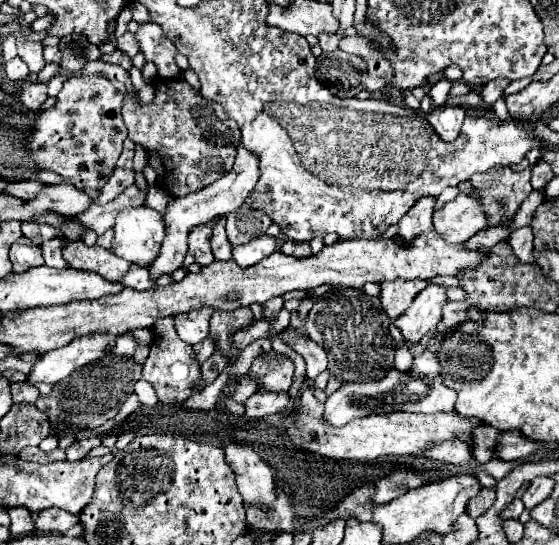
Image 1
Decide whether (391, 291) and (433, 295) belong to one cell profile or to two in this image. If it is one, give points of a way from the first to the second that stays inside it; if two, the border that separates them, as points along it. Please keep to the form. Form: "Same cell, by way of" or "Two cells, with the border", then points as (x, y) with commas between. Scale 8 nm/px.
Two cells, with the border (394, 320), (404, 314), (409, 305), (416, 299), (416, 296), (424, 288), (427, 288), (429, 283)

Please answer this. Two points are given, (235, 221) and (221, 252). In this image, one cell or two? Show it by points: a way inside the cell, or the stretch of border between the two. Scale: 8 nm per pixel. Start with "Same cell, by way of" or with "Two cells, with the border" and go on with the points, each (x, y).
Two cells, with the border (225, 216), (226, 236), (233, 245)

